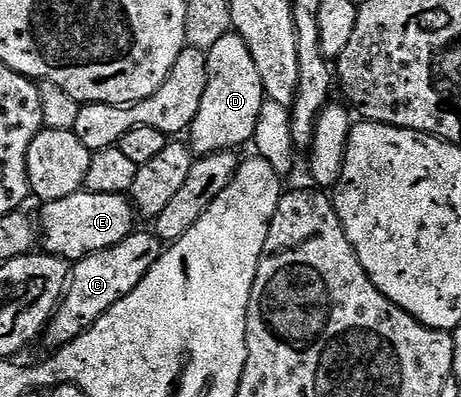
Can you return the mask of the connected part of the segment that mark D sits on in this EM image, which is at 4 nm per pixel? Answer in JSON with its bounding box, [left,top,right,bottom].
[190,33,265,156]

